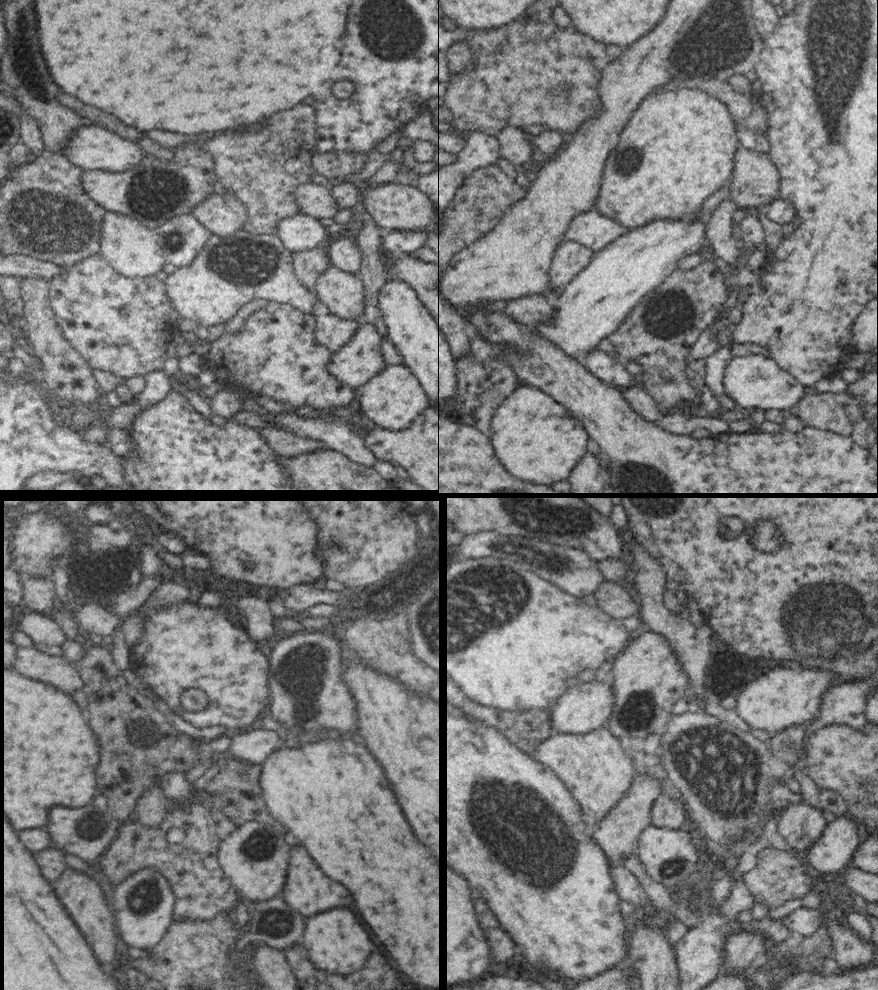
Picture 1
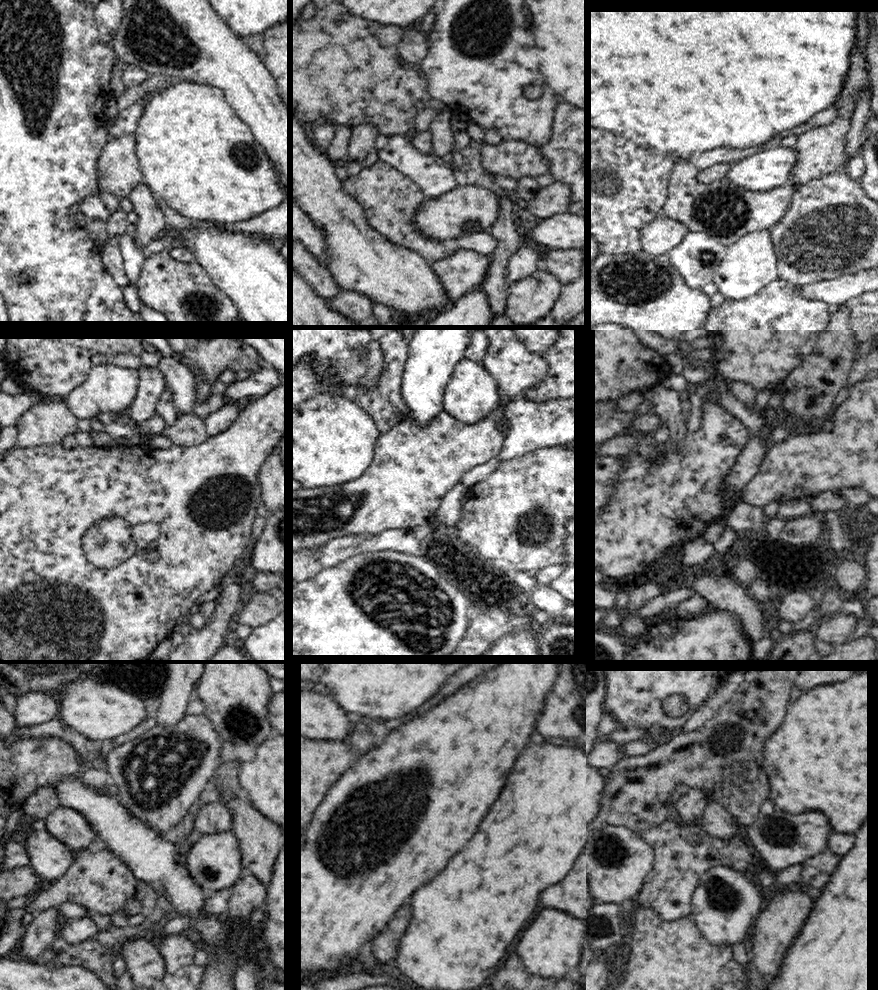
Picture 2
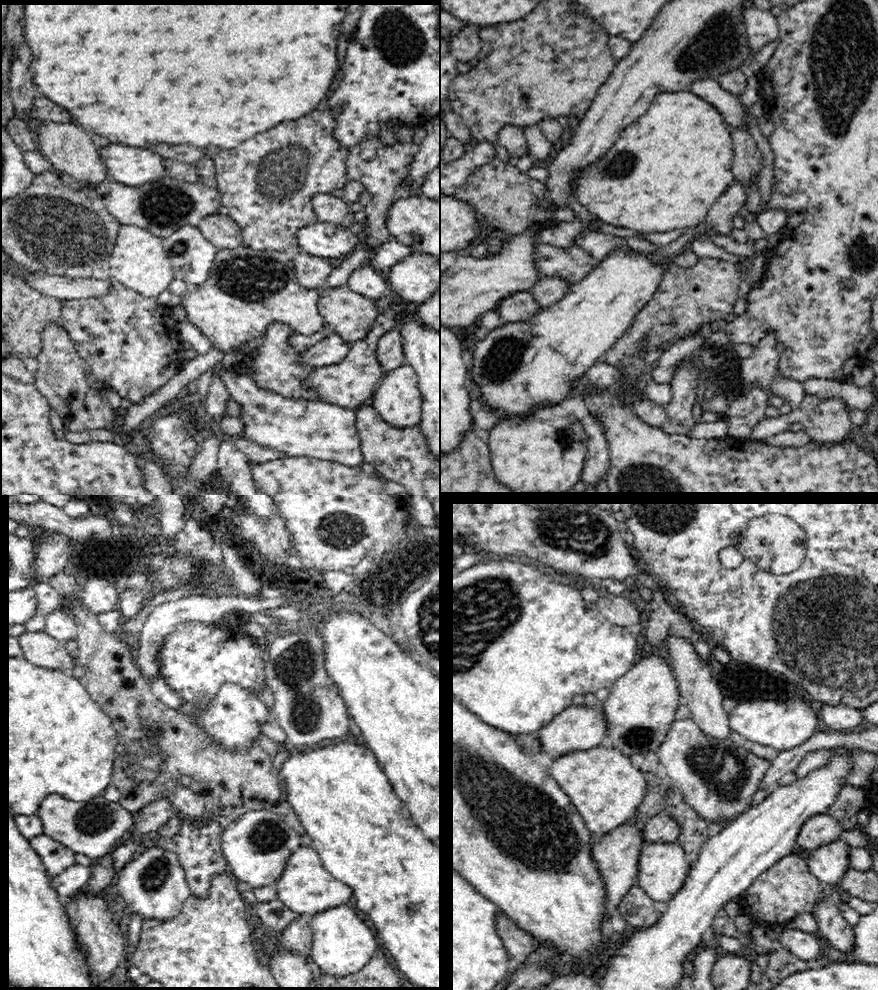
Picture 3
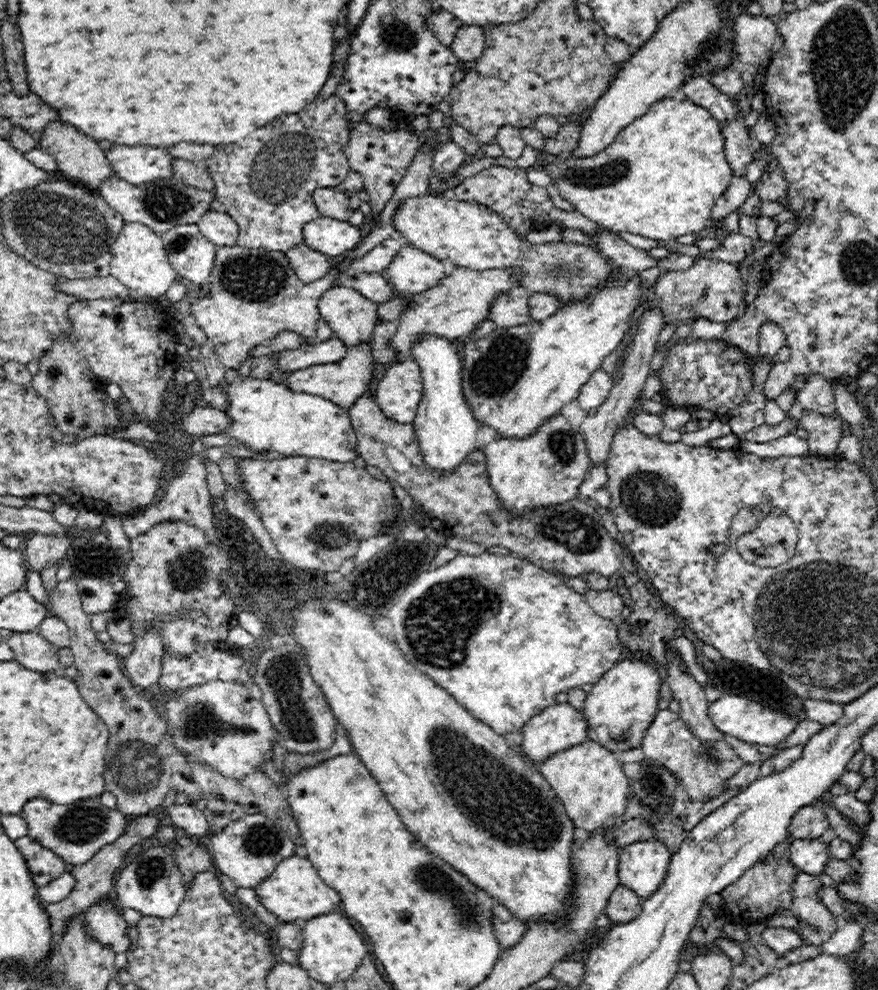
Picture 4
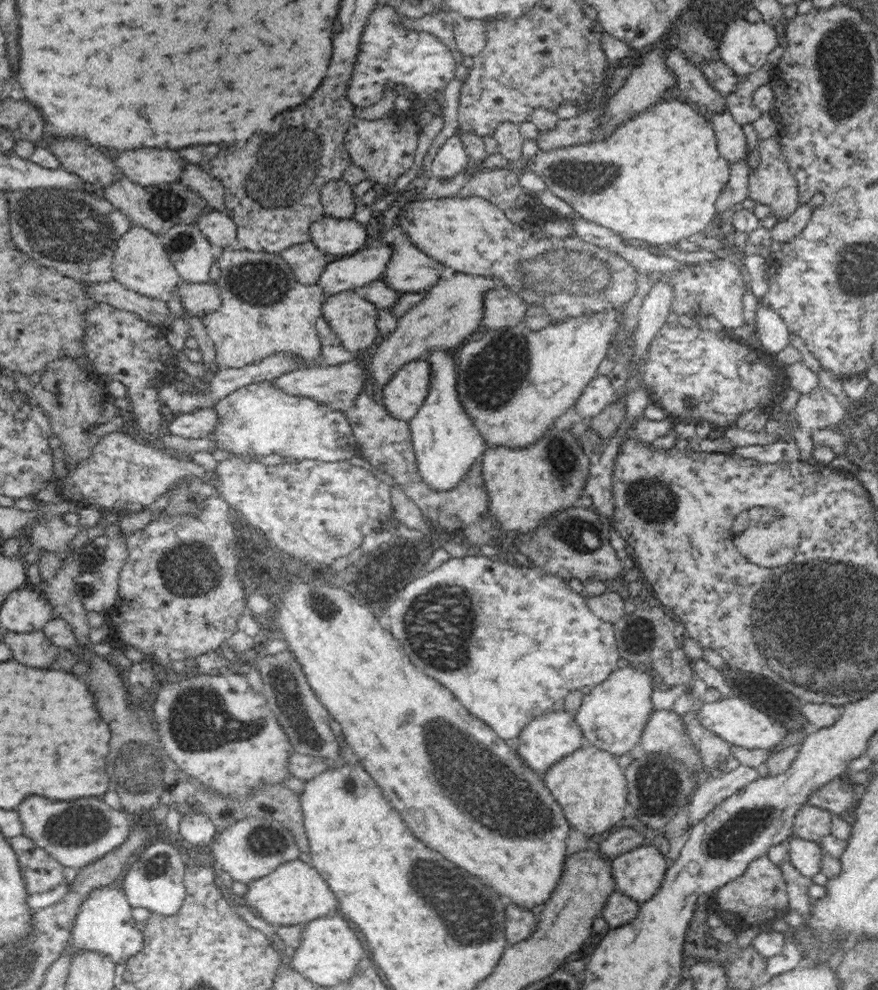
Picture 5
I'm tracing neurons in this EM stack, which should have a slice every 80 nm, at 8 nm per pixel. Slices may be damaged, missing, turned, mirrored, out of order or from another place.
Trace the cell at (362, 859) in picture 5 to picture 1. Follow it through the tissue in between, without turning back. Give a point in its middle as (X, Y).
(333, 795)

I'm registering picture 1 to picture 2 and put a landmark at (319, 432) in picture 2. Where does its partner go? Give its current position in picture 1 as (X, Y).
(544, 435)

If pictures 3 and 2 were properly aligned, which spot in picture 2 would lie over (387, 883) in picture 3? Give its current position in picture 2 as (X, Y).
(507, 891)

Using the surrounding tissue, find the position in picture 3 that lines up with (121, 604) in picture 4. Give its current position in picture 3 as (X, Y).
(130, 600)

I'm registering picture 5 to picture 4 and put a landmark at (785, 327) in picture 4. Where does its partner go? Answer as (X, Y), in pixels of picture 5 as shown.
(785, 327)

